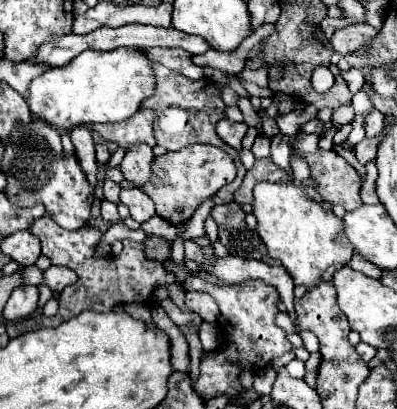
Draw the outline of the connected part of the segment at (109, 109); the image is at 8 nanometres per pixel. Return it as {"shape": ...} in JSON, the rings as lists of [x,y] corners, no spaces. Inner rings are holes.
{"shape":[[[117,48],[111,52],[81,52],[67,66],[47,70],[29,86],[29,110],[47,124],[69,130],[95,122],[121,122],[139,110],[139,104],[155,90],[149,58],[139,48]]]}

